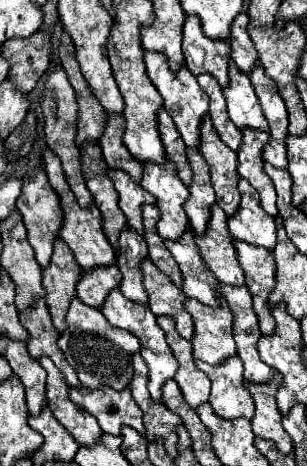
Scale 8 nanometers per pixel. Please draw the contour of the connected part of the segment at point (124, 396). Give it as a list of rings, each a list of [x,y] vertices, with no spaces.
[[[69,388],[69,398],[79,408],[93,414],[105,434],[121,436],[123,426],[135,428],[139,434],[145,434],[143,414],[137,402],[131,396],[131,390],[87,390],[87,388]]]

